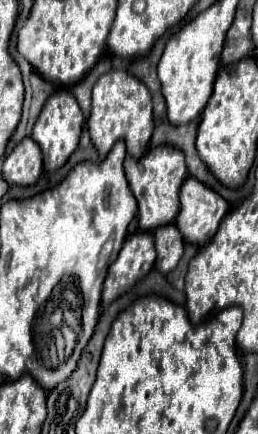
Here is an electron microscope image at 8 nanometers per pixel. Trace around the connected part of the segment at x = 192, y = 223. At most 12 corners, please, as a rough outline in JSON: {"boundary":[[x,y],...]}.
{"boundary":[[193,176],[175,220],[187,242],[207,244],[227,200]]}

